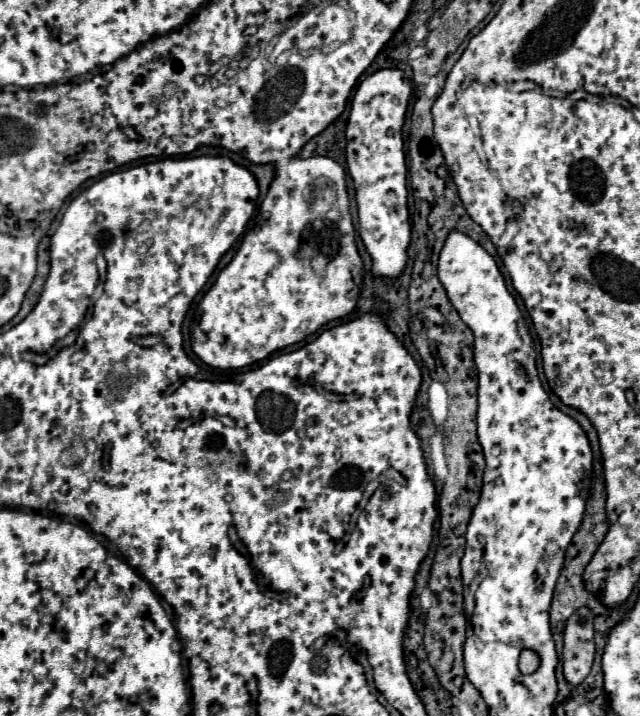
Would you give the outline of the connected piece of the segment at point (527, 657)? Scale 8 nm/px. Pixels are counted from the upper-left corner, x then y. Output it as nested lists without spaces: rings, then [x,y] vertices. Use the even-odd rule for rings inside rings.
[[[522,651],[520,655],[520,671],[532,673],[538,667],[538,655],[534,651]]]

